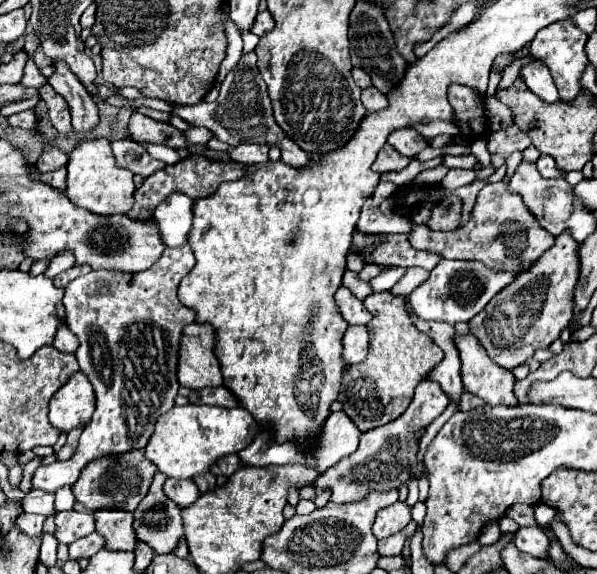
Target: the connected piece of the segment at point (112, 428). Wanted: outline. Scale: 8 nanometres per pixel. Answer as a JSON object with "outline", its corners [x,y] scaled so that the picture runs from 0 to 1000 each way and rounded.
{"outline":[[[317,427],[296,434],[276,434],[270,451],[246,472],[206,476],[206,472],[152,472],[129,483],[109,500],[109,563],[132,587],[132,608],[126,615],[136,646],[156,667],[162,688],[162,713],[149,740],[142,740],[126,793],[116,803],[92,803],[85,810],[65,810],[55,828],[55,848],[69,855],[95,855],[109,845],[126,845],[139,814],[152,803],[183,793],[203,793],[223,782],[240,782],[256,754],[260,733],[270,720],[283,716],[293,706],[300,664],[296,664],[296,615],[303,573],[323,563],[327,545],[300,528],[296,500],[303,486],[317,476],[317,455],[327,455],[327,444]]]}

